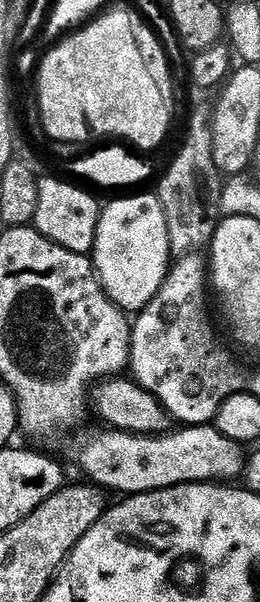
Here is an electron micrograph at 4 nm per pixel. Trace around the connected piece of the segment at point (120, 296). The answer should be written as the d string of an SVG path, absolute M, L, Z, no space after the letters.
M124 194L121 200L116 200L113 204L105 203L103 205L100 221L98 222L98 234L96 235L96 246L94 249L94 263L96 265L96 275L100 278L100 284L104 288L104 294L108 299L113 300L118 307L128 314L139 314L144 311L144 307L148 305L154 298L154 294L158 294L158 290L162 286L162 282L168 277L170 271L170 249L168 246L168 227L166 226L166 214L160 205L159 195L152 196L132 196L136 194Z

